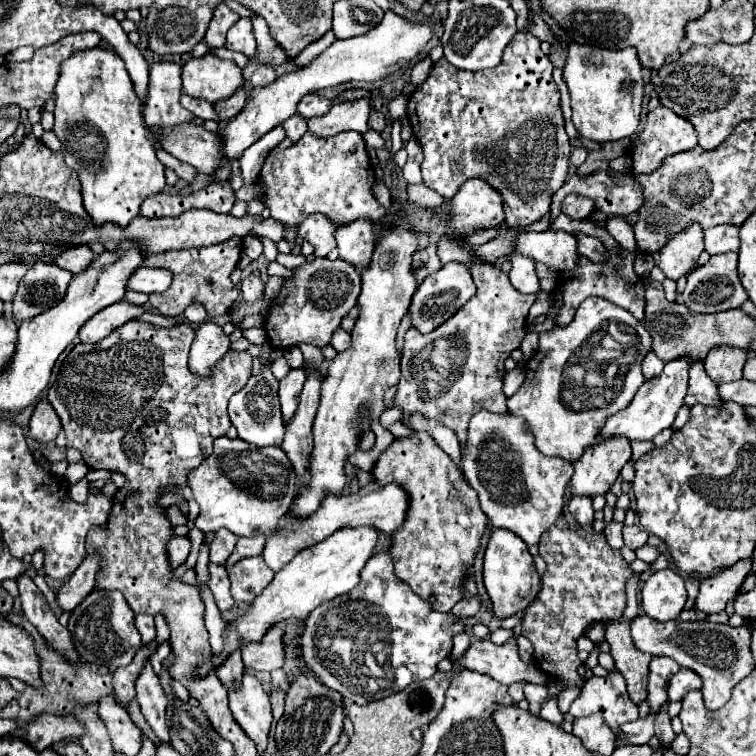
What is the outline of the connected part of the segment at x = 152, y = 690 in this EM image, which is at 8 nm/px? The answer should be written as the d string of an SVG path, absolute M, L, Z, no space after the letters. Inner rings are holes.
M146 661L146 667L142 669L140 677L136 679L136 699L142 707L142 713L148 721L148 725L156 733L156 737L164 739L164 743L170 743L170 735L168 735L168 727L166 727L168 699L148 661Z

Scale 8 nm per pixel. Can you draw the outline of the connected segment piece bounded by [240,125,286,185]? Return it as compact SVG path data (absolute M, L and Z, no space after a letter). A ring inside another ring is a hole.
M276 127L272 131L268 131L262 139L258 139L254 145L250 145L242 159L240 159L240 167L242 167L242 177L244 177L244 183L246 185L254 185L254 181L258 179L260 175L260 169L268 157L268 153L286 137L286 131L284 127Z

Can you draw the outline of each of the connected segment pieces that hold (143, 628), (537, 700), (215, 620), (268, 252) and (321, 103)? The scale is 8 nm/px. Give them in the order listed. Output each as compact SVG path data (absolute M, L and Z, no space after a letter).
M136 615L136 627L138 627L138 631L140 631L140 635L142 635L142 645L146 647L146 645L150 645L152 641L154 641L154 637L156 637L156 629L154 629L154 617L150 615Z
M526 683L526 687L524 687L524 697L526 697L528 705L530 705L528 711L530 711L532 715L538 715L540 709L542 709L542 705L548 701L548 689L546 689L546 685Z
M198 587L198 589L200 589L200 595L202 595L202 601L204 601L204 605L206 605L206 615L204 615L204 619L206 619L206 629L208 629L208 633L210 633L212 651L218 651L218 653L220 653L222 647L224 647L222 633L224 633L226 623L224 623L222 617L220 617L220 611L218 611L218 607L216 607L216 603L214 603L214 597L212 597L210 589L208 589L208 587Z
M250 233L250 234L252 236L257 237L262 242L262 244L263 244L263 253L264 253L264 256L266 257L266 259L269 262L276 261L276 258L279 254L279 251L276 247L276 243L273 242L272 240L268 239L268 238L259 236L255 233Z
M306 95L300 105L298 105L298 113L306 119L310 117L318 117L318 115L326 115L332 107L332 99L328 97L320 97L320 95Z

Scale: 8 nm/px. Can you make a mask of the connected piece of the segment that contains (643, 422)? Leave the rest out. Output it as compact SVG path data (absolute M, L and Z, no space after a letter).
M688 359L668 361L664 365L664 371L658 377L644 381L640 391L636 393L636 399L632 399L632 403L624 411L618 411L616 415L612 415L606 421L598 439L614 437L614 435L624 435L630 441L634 441L634 439L638 439L638 441L654 439L654 435L672 427L678 409L684 405L686 389L688 389Z

